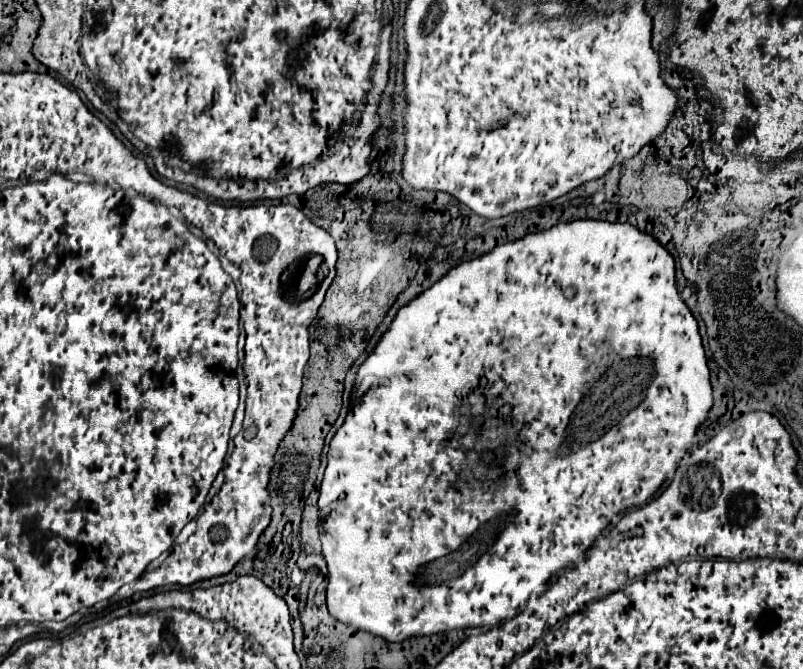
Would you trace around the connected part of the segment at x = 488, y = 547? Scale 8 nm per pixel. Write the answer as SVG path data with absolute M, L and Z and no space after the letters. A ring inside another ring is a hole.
M574 220L558 224L550 230L528 234L522 240L496 246L490 254L452 268L432 288L398 310L390 330L362 364L356 388L362 388L360 398L366 396L366 404L358 402L352 407L332 438L328 466L320 484L320 518L326 518L322 526L322 554L330 572L328 610L336 620L358 630L368 630L388 642L402 642L410 636L426 636L472 626L492 628L502 618L514 616L532 592L540 594L548 588L548 580L556 570L580 558L602 534L610 532L617 516L621 517L651 502L659 489L662 494L664 482L670 484L680 460L692 448L692 438L698 424L704 422L712 406L710 370L706 366L698 322L676 290L674 258L652 236L636 230L634 226L610 224L602 220ZM483 395L487 404L492 405L488 416L484 414ZM490 416L496 418L496 422L510 422L508 426L514 426L514 434L506 436L508 452L499 456L500 464L496 464L487 450L474 445L474 434L488 422Z

